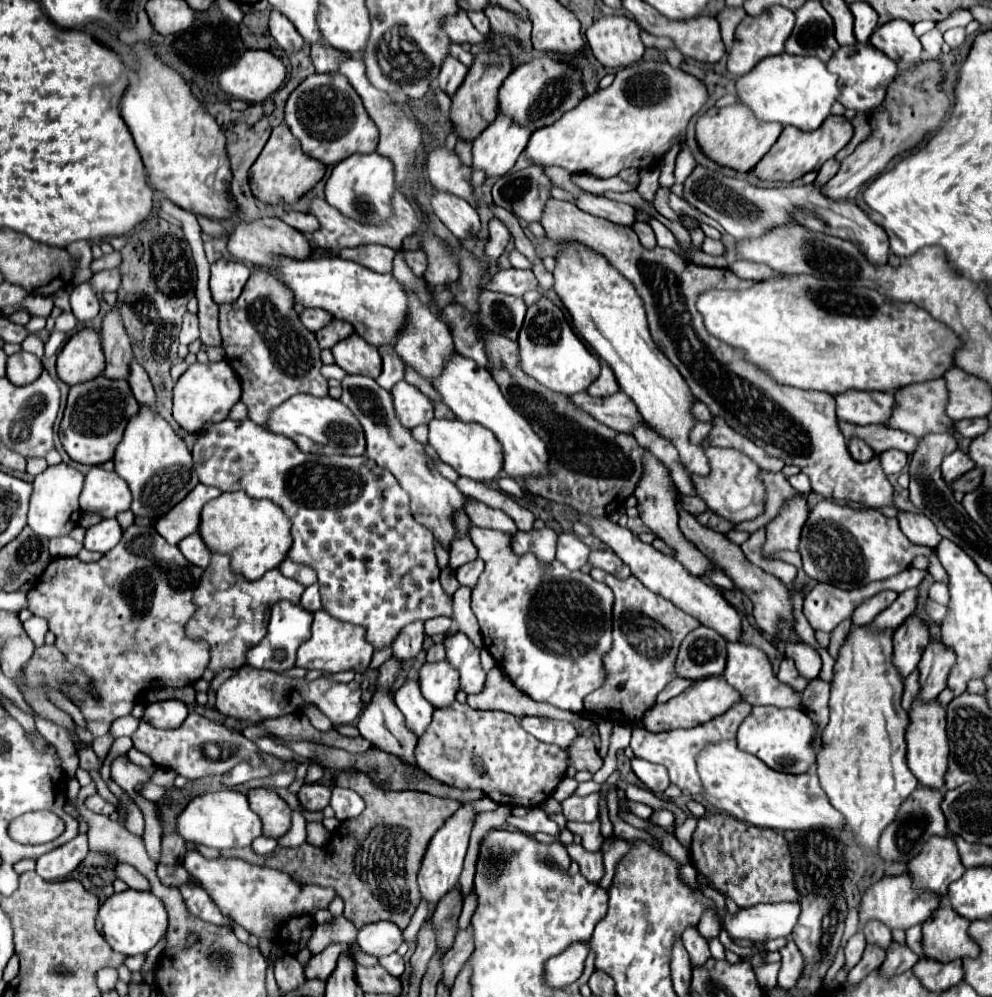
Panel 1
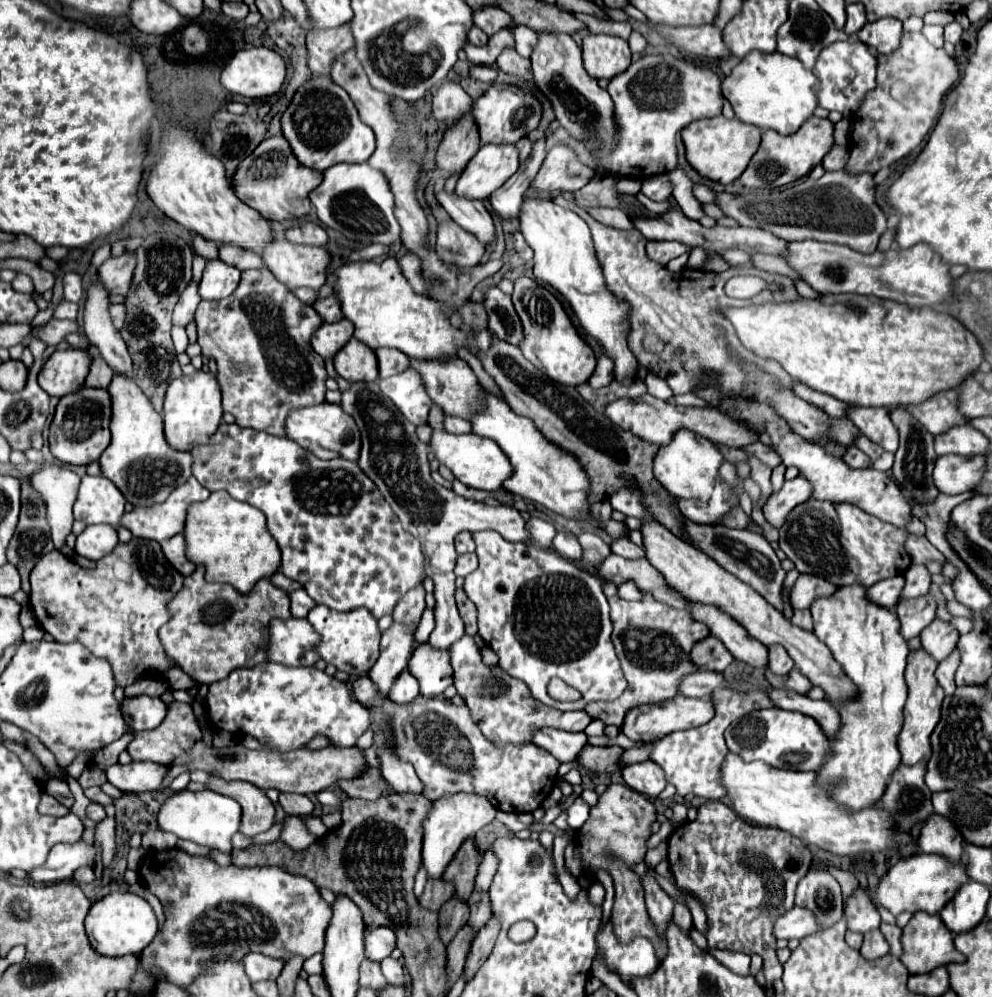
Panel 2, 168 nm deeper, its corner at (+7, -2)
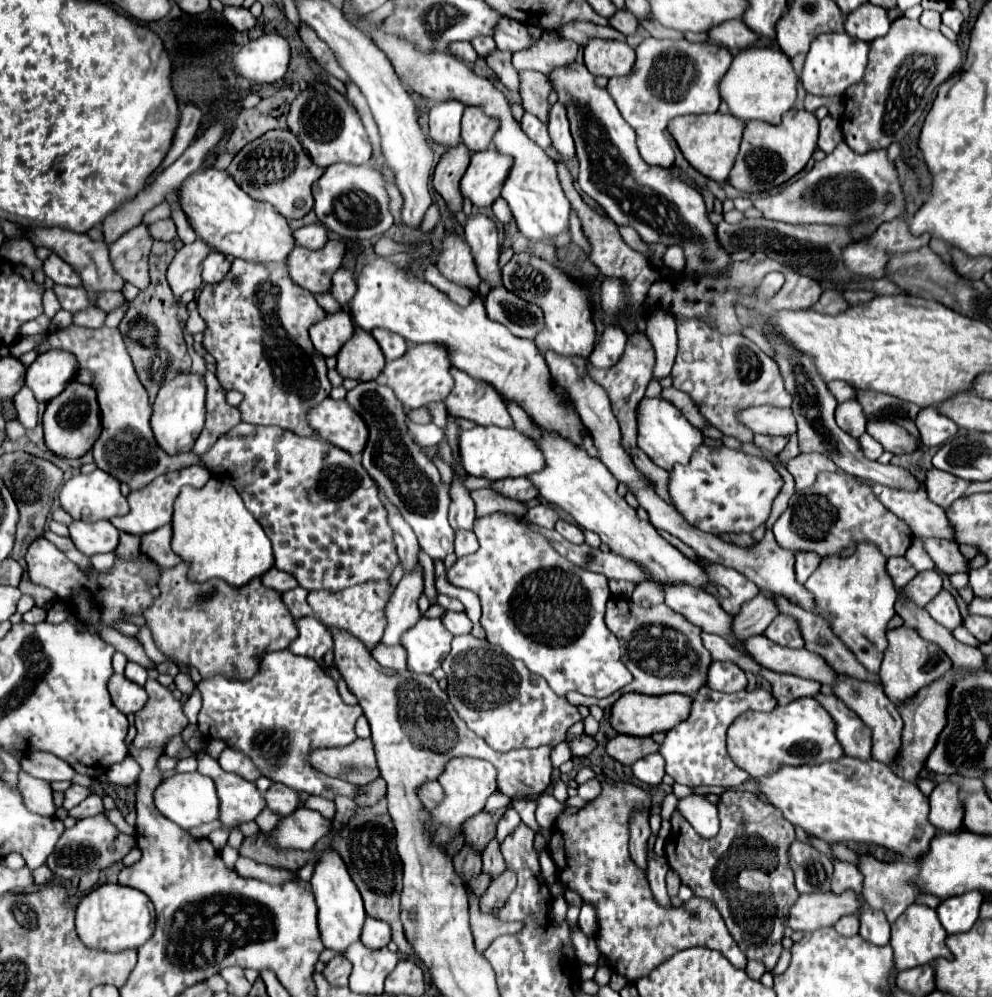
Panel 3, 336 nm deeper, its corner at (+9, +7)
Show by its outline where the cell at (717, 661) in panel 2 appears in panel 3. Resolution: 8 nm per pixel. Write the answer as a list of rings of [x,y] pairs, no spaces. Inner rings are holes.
[[[759,594],[749,604],[745,604],[745,612],[741,612],[741,616],[733,618],[731,634],[735,636],[737,642],[745,640],[745,638],[749,638],[753,634],[763,634],[765,628],[771,624],[771,620],[777,614],[779,612],[777,612],[773,600]]]

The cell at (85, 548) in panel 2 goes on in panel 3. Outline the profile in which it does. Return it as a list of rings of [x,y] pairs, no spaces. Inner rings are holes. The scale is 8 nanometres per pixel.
[[[75,520],[69,526],[69,532],[77,550],[87,556],[99,552],[115,552],[119,544],[119,530],[109,520],[97,520],[97,522]]]

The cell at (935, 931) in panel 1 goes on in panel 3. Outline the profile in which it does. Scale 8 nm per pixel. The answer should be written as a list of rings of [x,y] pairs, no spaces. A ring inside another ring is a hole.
[[[911,904],[901,918],[897,918],[897,922],[891,926],[891,946],[895,950],[895,966],[897,970],[907,970],[913,966],[923,966],[929,964],[931,960],[937,958],[947,958],[951,960],[953,954],[949,952],[947,944],[945,944],[947,932],[941,926],[937,912],[929,906],[919,906],[919,904]]]

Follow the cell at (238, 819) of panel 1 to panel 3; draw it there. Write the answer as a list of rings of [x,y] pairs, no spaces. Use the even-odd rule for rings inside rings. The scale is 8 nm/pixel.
[[[199,772],[193,774],[175,774],[159,784],[155,790],[155,806],[157,810],[179,824],[183,830],[191,826],[201,826],[205,822],[219,820],[219,796],[215,790],[215,782],[207,776],[201,776]]]

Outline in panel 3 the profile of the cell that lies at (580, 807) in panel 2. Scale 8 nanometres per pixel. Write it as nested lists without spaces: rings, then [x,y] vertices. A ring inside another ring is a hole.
[[[597,778],[587,780],[585,784],[581,784],[581,786],[577,788],[577,796],[579,796],[583,802],[591,802],[591,800],[597,796],[597,792],[601,792],[601,784],[599,784]]]

